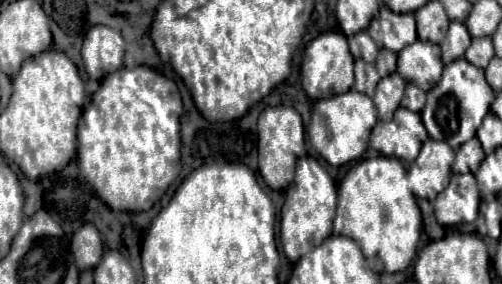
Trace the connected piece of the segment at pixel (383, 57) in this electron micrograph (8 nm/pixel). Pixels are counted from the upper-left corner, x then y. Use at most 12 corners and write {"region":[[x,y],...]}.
{"region":[[381,49],[377,71],[381,78],[397,68],[397,53]]}

